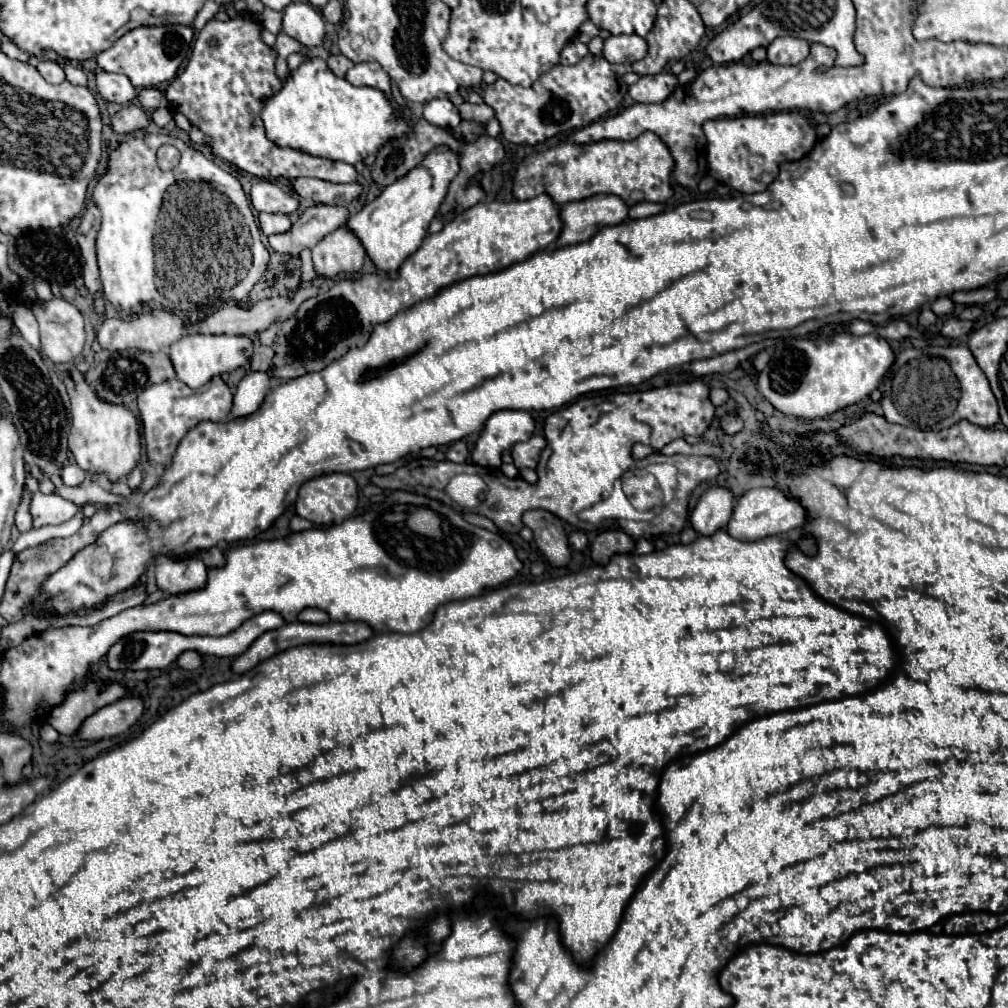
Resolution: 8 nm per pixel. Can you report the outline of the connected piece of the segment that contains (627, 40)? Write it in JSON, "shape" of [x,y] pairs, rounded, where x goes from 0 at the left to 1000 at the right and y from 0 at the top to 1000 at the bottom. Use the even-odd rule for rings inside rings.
{"shape":[[[605,35],[599,41],[599,59],[605,63],[631,63],[643,53],[643,43],[639,37],[627,35]]]}

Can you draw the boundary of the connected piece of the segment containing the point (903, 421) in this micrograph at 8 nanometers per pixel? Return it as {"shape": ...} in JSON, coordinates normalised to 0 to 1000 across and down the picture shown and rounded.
{"shape":[[[881,393],[876,394],[876,396],[874,397],[874,403],[876,412],[882,420],[889,420],[897,423],[905,422],[905,418],[893,412],[891,407],[888,405],[885,397],[883,397]]]}

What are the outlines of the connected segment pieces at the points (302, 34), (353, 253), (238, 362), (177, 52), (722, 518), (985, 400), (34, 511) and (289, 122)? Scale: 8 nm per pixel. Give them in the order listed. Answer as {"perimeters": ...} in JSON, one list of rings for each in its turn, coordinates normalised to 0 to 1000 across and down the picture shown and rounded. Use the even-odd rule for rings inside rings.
{"perimeters":[[[[294,1],[282,9],[280,31],[304,47],[313,47],[321,41],[321,19],[308,3]]],[[[343,223],[323,233],[310,247],[310,259],[313,271],[329,277],[335,273],[343,273],[347,269],[355,269],[361,261],[361,255],[363,249],[357,237]]],[[[185,332],[169,344],[169,356],[173,360],[175,372],[190,386],[198,386],[210,374],[228,370],[242,364],[252,350],[252,338],[246,332]]],[[[157,25],[157,27],[137,27],[119,37],[109,49],[101,51],[95,61],[99,68],[127,74],[135,88],[157,86],[163,80],[173,78],[177,66],[188,55],[188,43],[192,29],[188,25]]],[[[708,481],[696,489],[692,495],[685,517],[692,529],[708,529],[714,523],[722,521],[722,515],[728,505],[728,489],[722,483]]],[[[942,342],[940,344],[924,343],[920,347],[920,350],[928,354],[937,354],[937,356],[942,360],[946,372],[950,374],[952,388],[954,388],[954,394],[952,394],[952,398],[950,398],[948,408],[935,419],[929,420],[927,426],[933,427],[942,424],[944,420],[948,420],[948,418],[952,418],[952,416],[958,416],[958,418],[962,418],[962,420],[966,420],[966,422],[972,422],[972,424],[986,424],[986,422],[992,418],[990,400],[988,400],[986,390],[982,388],[980,376],[978,376],[978,372],[974,370],[974,366],[970,364],[970,360],[968,360],[964,348],[962,348],[958,342]]],[[[28,473],[26,475],[26,483],[32,489],[32,497],[30,497],[30,511],[34,515],[34,523],[42,523],[42,521],[60,521],[67,515],[71,515],[77,509],[77,503],[71,497],[65,497],[63,493],[52,489],[52,491],[44,491],[38,485],[38,475]]],[[[317,57],[306,59],[292,68],[280,90],[260,110],[264,134],[274,144],[347,164],[373,154],[387,138],[399,136],[405,130],[405,118],[405,106],[395,106],[377,88],[351,86],[343,78],[333,76]]]]}

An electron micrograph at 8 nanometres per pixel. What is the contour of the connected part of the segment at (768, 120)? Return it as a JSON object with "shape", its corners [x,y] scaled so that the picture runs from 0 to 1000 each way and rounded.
{"shape":[[[792,110],[708,118],[698,122],[698,132],[702,138],[700,148],[704,174],[734,191],[752,191],[762,188],[762,184],[772,176],[774,162],[800,156],[812,140],[810,128]]]}

